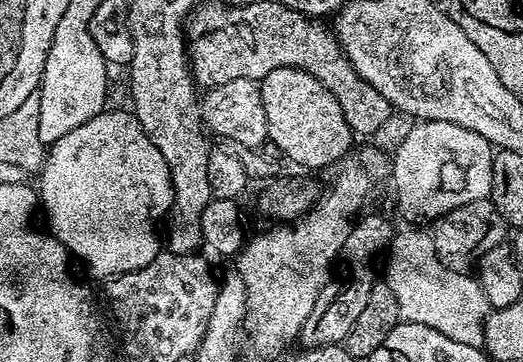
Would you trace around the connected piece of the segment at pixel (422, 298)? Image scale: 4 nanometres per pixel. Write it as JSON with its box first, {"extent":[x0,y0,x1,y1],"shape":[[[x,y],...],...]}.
{"extent":[385,229,489,345],"shape":[[[403,229],[399,233],[398,230],[392,236],[386,257],[385,283],[397,299],[403,321],[433,327],[433,331],[441,331],[441,335],[449,335],[449,339],[457,339],[457,343],[483,345],[483,328],[489,312],[485,291],[481,291],[471,273],[458,273],[441,263],[430,232]]]}

